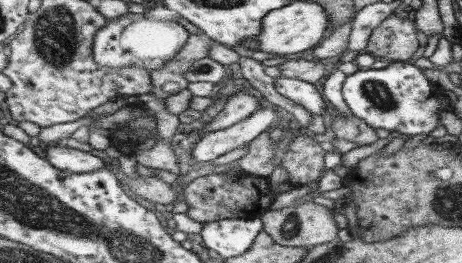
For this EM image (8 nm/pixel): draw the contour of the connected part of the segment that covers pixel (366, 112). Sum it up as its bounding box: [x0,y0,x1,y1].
[341,62,443,135]

